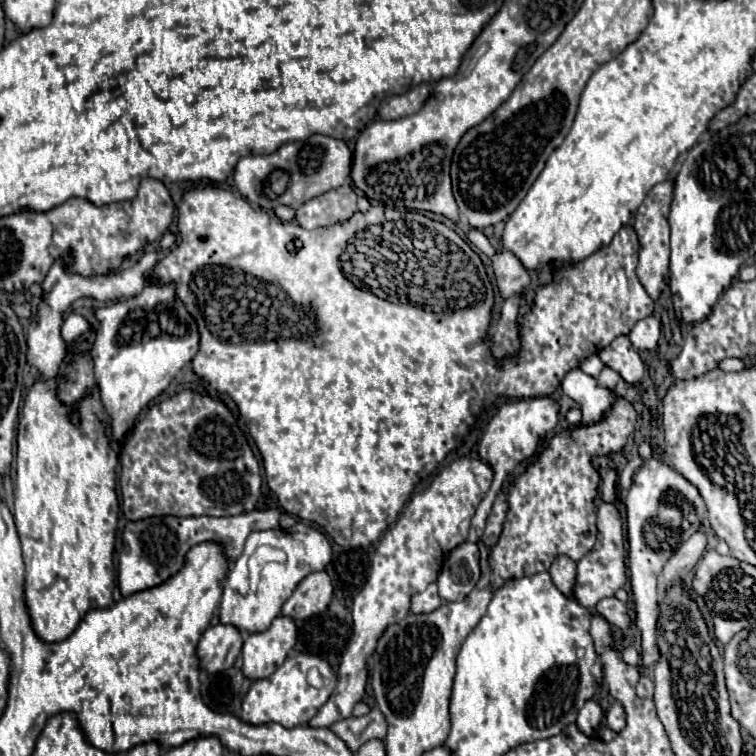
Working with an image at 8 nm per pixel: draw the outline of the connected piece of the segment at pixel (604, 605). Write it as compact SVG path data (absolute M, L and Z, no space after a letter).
M603 598L595 606L595 612L601 614L603 618L607 618L613 626L617 626L621 630L629 628L629 624L631 624L631 618L629 618L629 612L627 612L627 604L623 604L617 598Z

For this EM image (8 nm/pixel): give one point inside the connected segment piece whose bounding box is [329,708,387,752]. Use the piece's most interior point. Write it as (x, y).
(355, 731)

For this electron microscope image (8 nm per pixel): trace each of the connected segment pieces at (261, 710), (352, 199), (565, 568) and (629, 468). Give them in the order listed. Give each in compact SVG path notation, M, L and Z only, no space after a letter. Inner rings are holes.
M297 652L293 656L287 656L285 662L269 678L261 678L261 680L255 680L251 684L251 688L243 696L241 720L247 720L247 724L279 722L285 728L295 728L295 726L309 724L309 720L329 700L335 686L337 686L337 676L335 676L335 672L333 672L333 668L329 666L327 660L323 660L319 656L313 656L313 654ZM311 668L317 668L321 672L321 676L327 680L327 684L323 688L313 688L307 682L307 672Z
M339 186L297 208L297 222L303 228L313 230L319 226L333 226L345 222L355 212L357 212L357 196L353 188Z
M557 556L549 568L553 584L571 598L575 586L575 562L569 556Z
M635 456L633 459L631 459L625 468L621 471L621 474L618 478L618 486L624 487L624 489L630 488L632 482L633 482L633 473L636 469L639 469L639 466L641 466L641 456Z

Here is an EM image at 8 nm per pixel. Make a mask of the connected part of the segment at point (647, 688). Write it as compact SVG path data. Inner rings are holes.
M641 676L637 684L637 696L639 698L653 698L653 680L649 676Z

